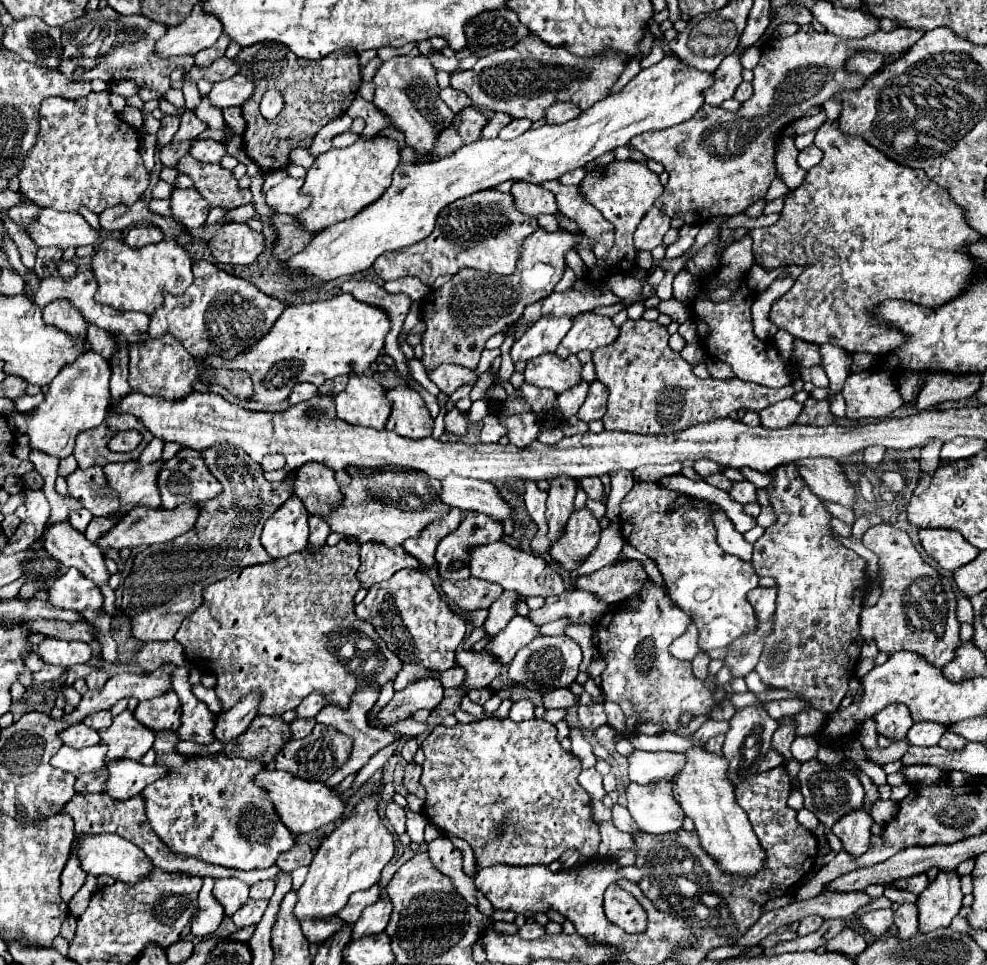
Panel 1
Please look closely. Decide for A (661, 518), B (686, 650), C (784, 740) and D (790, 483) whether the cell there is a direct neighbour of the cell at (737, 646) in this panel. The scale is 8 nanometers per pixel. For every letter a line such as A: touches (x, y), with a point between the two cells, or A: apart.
A: touches (743, 634)
B: apart
C: apart
D: touches (763, 643)

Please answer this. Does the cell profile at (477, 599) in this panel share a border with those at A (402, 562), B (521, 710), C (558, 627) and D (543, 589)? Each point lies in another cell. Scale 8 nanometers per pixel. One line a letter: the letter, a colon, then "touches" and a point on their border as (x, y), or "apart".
A: apart
B: apart
C: apart
D: touches (488, 581)

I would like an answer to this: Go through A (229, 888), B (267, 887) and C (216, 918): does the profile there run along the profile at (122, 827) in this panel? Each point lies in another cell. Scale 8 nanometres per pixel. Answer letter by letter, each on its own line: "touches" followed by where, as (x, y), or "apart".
A: touches (234, 877)
B: touches (262, 880)
C: touches (209, 876)

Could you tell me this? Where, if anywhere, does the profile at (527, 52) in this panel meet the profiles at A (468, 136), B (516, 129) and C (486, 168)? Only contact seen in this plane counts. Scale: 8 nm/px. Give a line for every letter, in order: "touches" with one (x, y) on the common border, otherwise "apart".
A: touches (480, 109)
B: touches (523, 118)
C: touches (594, 104)

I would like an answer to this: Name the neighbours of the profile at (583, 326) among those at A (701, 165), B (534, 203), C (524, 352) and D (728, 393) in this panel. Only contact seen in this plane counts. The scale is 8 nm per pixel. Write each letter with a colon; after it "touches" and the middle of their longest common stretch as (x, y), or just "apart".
A: apart
B: apart
C: touches (565, 334)
D: touches (608, 344)

